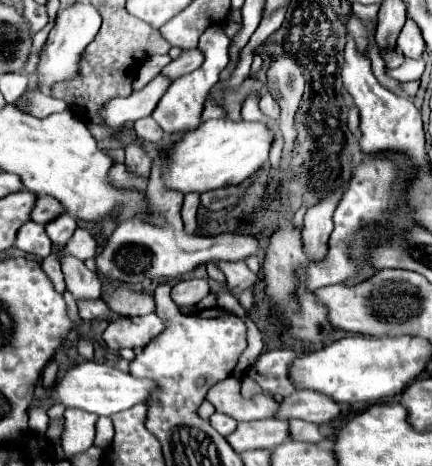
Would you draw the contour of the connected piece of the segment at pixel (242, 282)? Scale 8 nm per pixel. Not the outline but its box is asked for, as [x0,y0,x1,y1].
[212,261,256,295]

